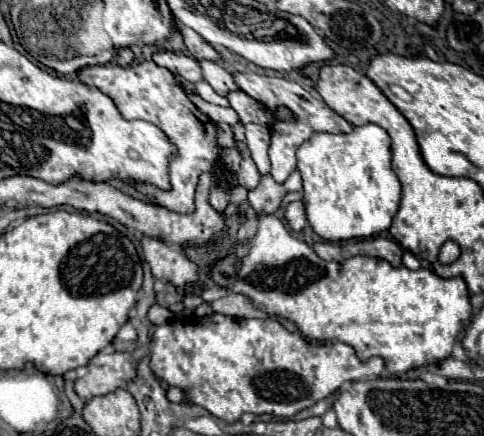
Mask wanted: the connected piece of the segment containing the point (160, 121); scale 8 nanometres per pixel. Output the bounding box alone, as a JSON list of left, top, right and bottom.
[78,61,228,215]

